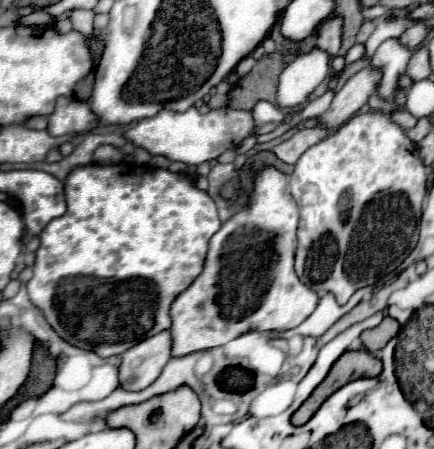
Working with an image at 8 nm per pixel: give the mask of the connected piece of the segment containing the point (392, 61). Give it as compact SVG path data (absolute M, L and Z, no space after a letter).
M386 40L380 44L376 54L372 56L372 66L378 66L382 70L382 80L378 86L378 94L382 98L388 98L398 88L398 76L406 72L408 60L414 56L416 48L408 48L400 44L400 40Z

